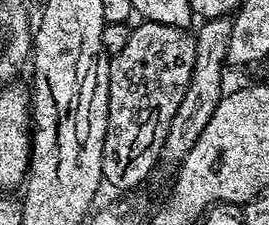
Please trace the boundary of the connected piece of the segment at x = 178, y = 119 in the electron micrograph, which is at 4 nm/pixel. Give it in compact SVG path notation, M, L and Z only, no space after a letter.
M208 18L202 23L203 27L199 31L194 31L195 40L195 59L193 60L193 72L187 85L185 96L169 124L169 132L165 136L165 144L159 153L162 165L171 168L178 167L180 162L185 160L189 148L201 136L201 128L209 124L209 116L217 108L220 98L225 93L223 87L223 66L228 65L227 53L229 52L229 40L233 36L231 27L232 19L226 18Z

